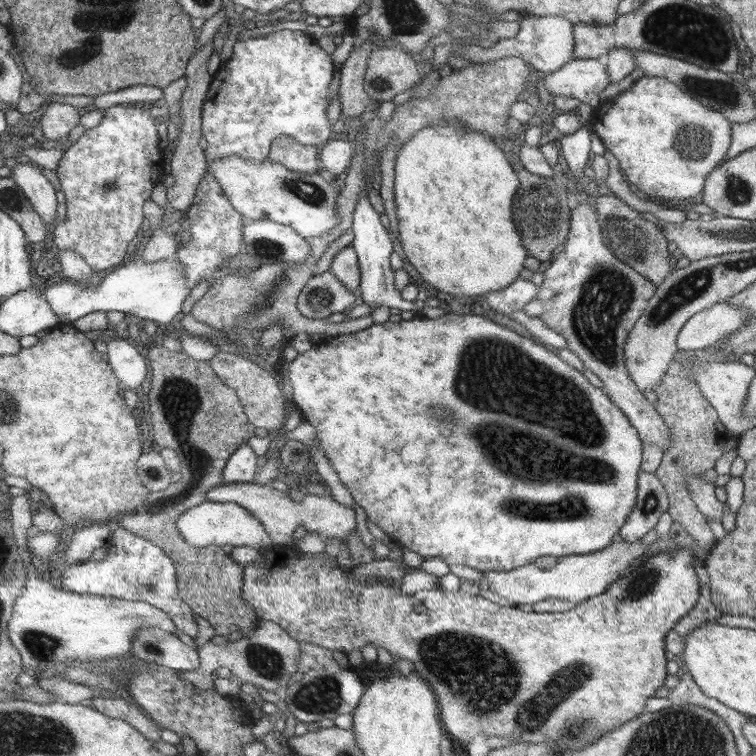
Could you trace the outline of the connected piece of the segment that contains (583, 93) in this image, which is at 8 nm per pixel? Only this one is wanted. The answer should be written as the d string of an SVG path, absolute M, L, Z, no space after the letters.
M571 59L555 72L550 72L542 78L545 91L551 98L557 96L569 97L581 103L588 104L591 109L599 104L597 96L609 84L609 79L605 67L597 59Z

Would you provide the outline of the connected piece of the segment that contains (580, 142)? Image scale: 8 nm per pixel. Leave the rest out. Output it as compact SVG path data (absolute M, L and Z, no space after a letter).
M580 126L575 132L563 135L560 139L561 154L566 160L566 164L575 179L580 183L587 184L582 169L587 162L587 154L589 154L589 139L591 131L585 126Z

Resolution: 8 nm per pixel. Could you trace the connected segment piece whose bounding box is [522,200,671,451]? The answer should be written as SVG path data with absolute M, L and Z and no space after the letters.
M574 200L570 234L563 244L563 250L542 272L543 281L538 286L535 298L525 303L522 310L542 320L565 339L566 348L601 380L601 389L610 394L611 402L630 419L644 446L652 445L661 451L667 450L671 445L671 431L667 430L654 405L643 397L630 379L623 354L627 333L654 296L656 286L615 256L602 241L599 228L593 200L585 204Z

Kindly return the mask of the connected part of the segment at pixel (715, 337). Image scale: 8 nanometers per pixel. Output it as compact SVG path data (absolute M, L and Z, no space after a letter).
M727 301L716 302L686 320L678 333L679 350L701 350L715 346L746 323L748 310Z

